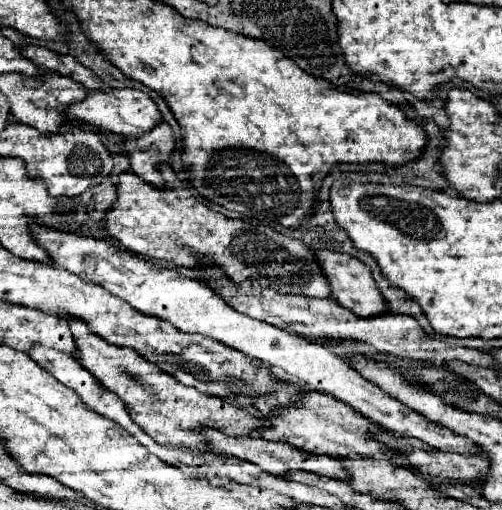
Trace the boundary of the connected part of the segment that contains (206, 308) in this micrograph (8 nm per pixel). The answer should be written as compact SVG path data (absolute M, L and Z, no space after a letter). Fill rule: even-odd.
M32 225L32 237L40 241L40 247L52 257L52 263L56 267L78 275L82 281L104 287L112 295L128 301L140 313L148 313L164 321L170 321L172 325L176 325L176 329L182 329L184 333L208 335L224 345L242 351L246 357L262 359L266 365L286 371L294 381L344 401L346 405L356 409L356 413L368 417L378 427L388 429L396 435L416 437L434 449L454 453L478 451L476 445L472 445L472 441L466 441L464 437L452 433L450 429L442 429L440 425L426 421L420 413L408 409L394 397L382 393L378 385L364 379L342 357L334 355L324 345L238 313L236 309L226 305L212 289L208 289L208 285L178 275L176 269L160 269L156 265L150 265L146 259L132 255L128 249L116 247L102 239L82 237L76 233L60 233L58 229L44 229L44 225Z

